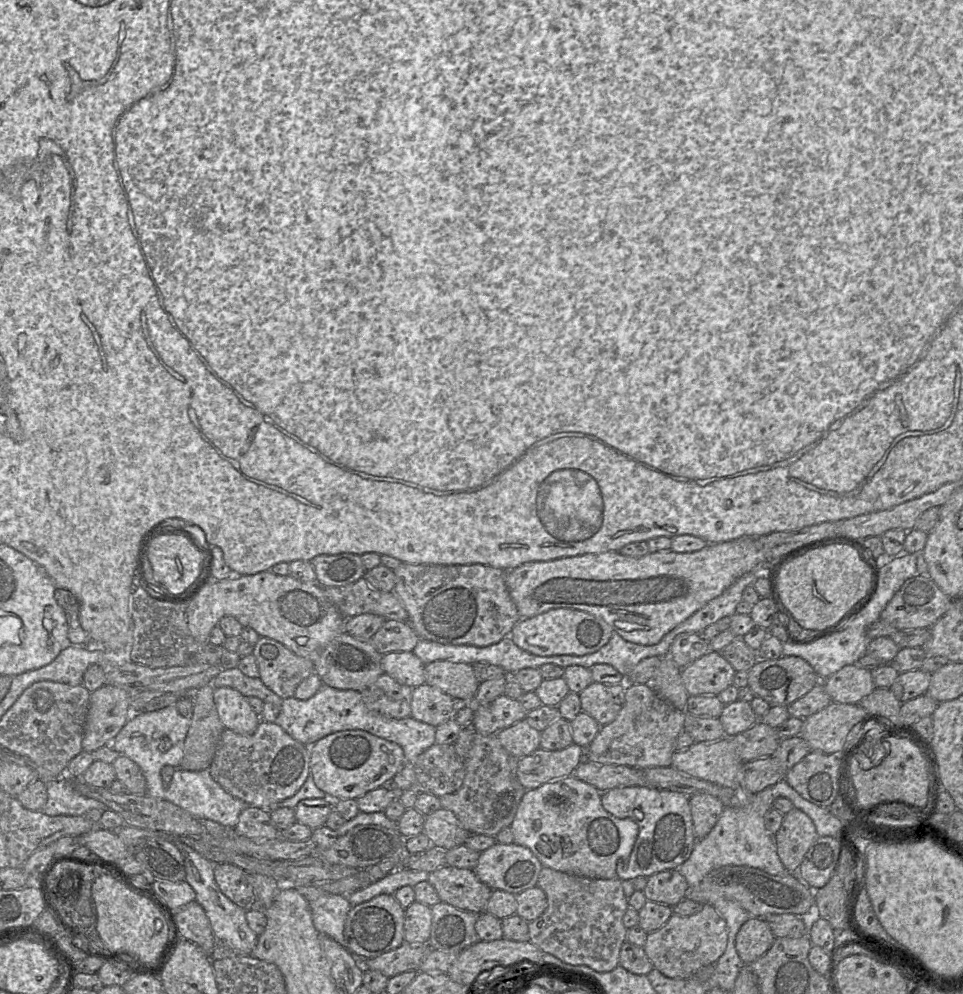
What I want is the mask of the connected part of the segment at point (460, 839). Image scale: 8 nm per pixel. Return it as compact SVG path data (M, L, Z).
M445 808L425 816L422 833L429 838L431 845L444 850L464 844L471 835L462 827L455 814Z

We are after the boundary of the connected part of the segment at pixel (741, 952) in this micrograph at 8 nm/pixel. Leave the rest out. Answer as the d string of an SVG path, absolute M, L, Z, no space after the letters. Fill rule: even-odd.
M752 916L740 927L736 935L736 951L744 964L752 963L771 948L775 939L765 919Z

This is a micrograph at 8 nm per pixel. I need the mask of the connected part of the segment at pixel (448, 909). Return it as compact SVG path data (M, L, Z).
M442 901L431 906L431 913L431 931L427 941L431 949L461 952L479 940L475 930L478 914Z

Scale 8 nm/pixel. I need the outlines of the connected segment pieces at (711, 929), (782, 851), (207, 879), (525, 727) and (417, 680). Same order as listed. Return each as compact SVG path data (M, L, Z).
M704 904L700 912L690 916L674 914L666 924L658 930L648 933L643 946L654 968L669 978L689 978L701 969L708 969L723 955L728 942L727 925L725 919L718 913L713 905Z
M798 808L784 814L782 824L774 835L777 854L788 872L796 873L806 853L819 837L812 819Z
M175 843L181 851L186 872L185 880L195 892L195 901L203 908L217 940L218 953L251 954L256 946L258 935L247 924L245 912L228 899L219 889L214 879L214 866L210 860L183 843Z
M526 718L500 730L496 737L506 751L516 758L540 748L540 731L530 726Z
M412 651L382 655L384 673L397 682L416 688L426 683L425 664Z

